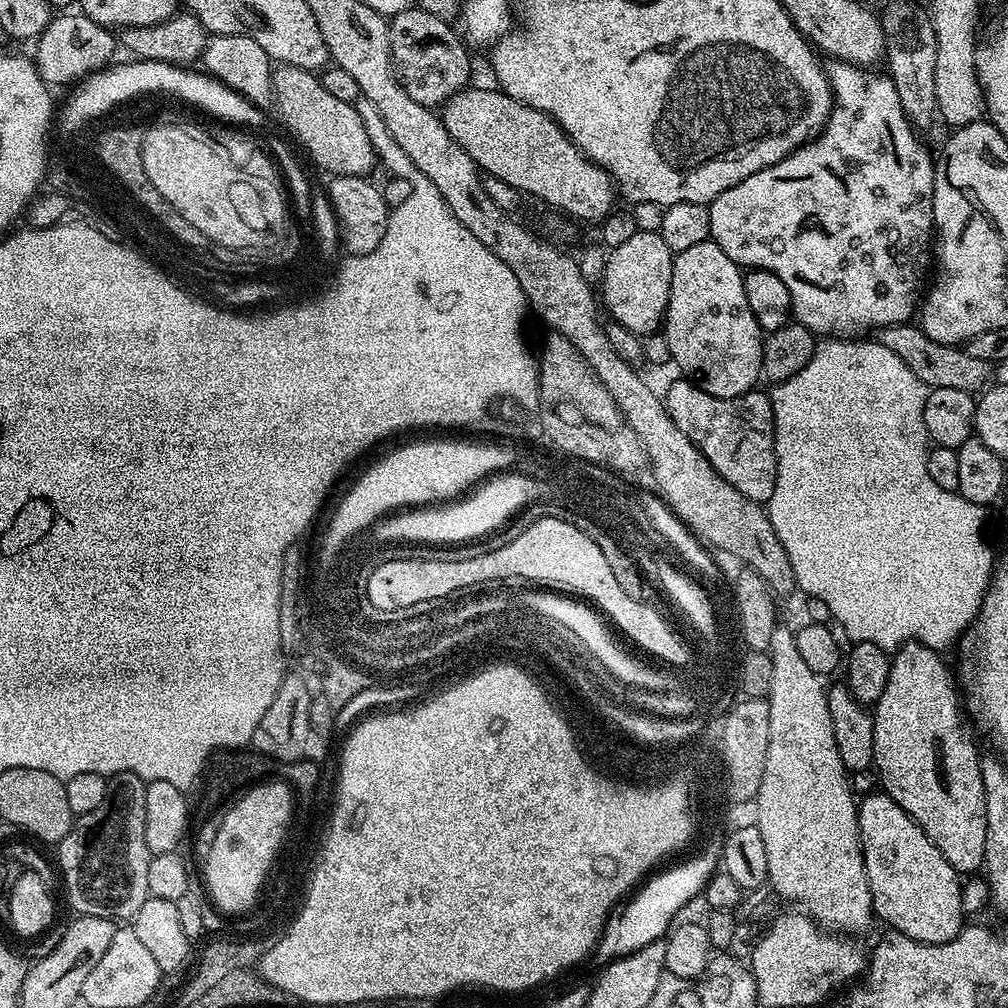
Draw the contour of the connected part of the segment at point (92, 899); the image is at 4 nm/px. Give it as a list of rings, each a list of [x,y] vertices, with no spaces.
[[[117,772],[108,780],[106,798],[98,810],[79,817],[58,845],[60,866],[58,872],[64,875],[64,888],[72,903],[73,913],[82,916],[101,916],[113,922],[131,921],[142,910],[142,902],[149,898],[146,886],[146,870],[150,870],[153,855],[146,846],[146,790],[148,784],[133,772]]]

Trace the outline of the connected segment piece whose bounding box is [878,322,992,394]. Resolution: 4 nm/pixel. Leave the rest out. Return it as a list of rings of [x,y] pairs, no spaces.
[[[912,322],[891,324],[889,328],[879,329],[878,342],[902,358],[902,362],[910,367],[930,390],[954,389],[976,394],[989,383],[992,376],[992,366],[984,359],[971,357],[961,347],[934,342],[924,333],[923,328]]]

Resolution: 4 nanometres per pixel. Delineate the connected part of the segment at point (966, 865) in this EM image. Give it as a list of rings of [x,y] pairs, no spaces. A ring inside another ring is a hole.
[[[911,640],[908,644],[903,644],[901,648],[897,648],[891,657],[886,688],[882,692],[882,696],[875,702],[874,711],[872,712],[872,721],[874,722],[872,768],[878,777],[879,787],[884,795],[889,796],[894,802],[898,802],[898,806],[902,806],[902,810],[906,810],[906,814],[910,814],[910,818],[914,818],[914,822],[918,822],[918,826],[922,826],[926,838],[930,838],[930,842],[934,842],[934,846],[938,846],[942,858],[946,858],[946,862],[950,862],[950,866],[957,874],[965,874],[964,872],[979,873],[983,869],[984,855],[986,854],[986,794],[984,793],[982,774],[980,773],[982,756],[981,753],[976,753],[976,744],[972,741],[971,734],[963,728],[964,720],[966,724],[966,716],[962,711],[962,696],[958,691],[953,669],[951,672],[944,665],[944,660],[940,656],[943,655],[937,649],[928,648],[927,645],[921,644],[918,640]]]

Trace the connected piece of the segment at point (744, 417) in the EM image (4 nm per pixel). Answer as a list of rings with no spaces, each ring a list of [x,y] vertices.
[[[681,378],[662,399],[674,426],[694,442],[724,481],[746,498],[766,502],[770,494],[774,494],[776,439],[772,397],[767,391],[760,391],[753,390],[734,398],[718,398],[691,380]]]

